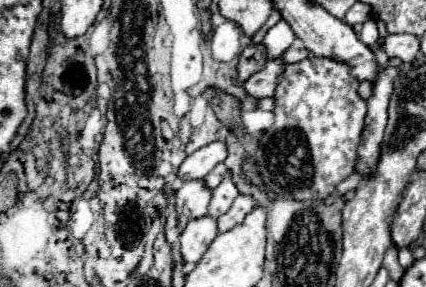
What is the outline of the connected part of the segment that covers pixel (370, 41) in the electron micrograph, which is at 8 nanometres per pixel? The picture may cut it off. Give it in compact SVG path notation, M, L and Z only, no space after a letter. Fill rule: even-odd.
M368 19L368 21L364 23L364 29L362 29L362 33L360 33L360 39L362 39L368 47L372 47L372 45L376 43L376 39L378 39L378 29L376 29L376 21L374 21L374 19Z

